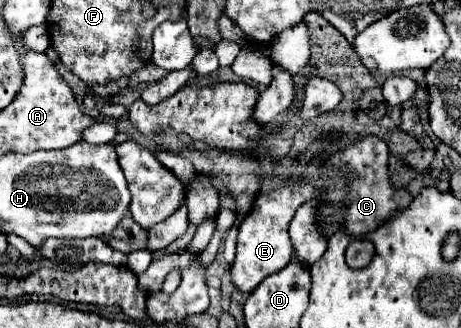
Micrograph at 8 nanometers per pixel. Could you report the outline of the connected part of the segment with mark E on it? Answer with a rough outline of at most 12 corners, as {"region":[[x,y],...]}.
{"region":[[263,180],[243,220],[231,282],[253,292],[291,258],[289,222],[309,184]]}

